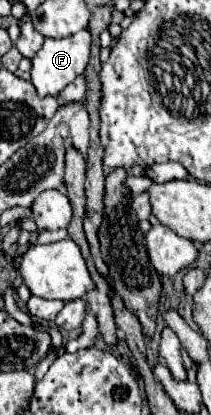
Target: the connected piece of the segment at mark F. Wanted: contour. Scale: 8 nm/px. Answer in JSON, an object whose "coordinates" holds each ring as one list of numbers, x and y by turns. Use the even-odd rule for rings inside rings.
{"coordinates":[[81,30,73,36,53,40,45,38,41,50,33,56,33,66,31,66,31,84,35,86,37,94,41,98,45,96,57,96,67,84,71,84,77,76,85,72,85,66,89,62,89,46,91,46,91,36,87,30]]}

